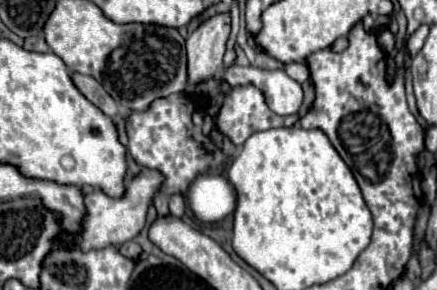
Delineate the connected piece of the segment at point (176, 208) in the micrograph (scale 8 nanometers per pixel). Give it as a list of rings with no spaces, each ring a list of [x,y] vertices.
[[[172,194],[172,196],[170,196],[170,214],[176,216],[176,218],[182,218],[184,208],[186,208],[184,196],[182,196],[182,194]]]

